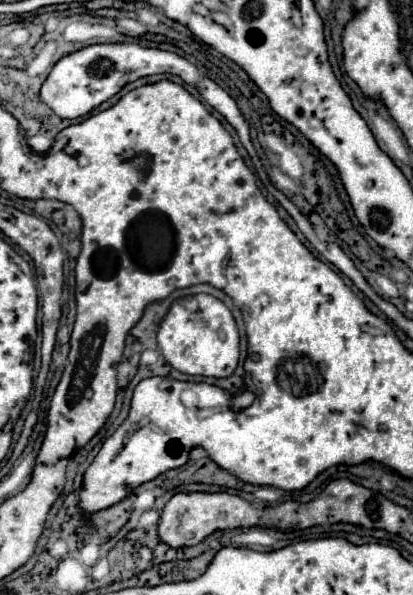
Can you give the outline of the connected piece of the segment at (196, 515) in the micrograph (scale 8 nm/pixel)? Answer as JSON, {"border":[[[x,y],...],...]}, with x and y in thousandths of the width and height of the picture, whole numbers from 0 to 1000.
{"border":[[[528,827],[528,830],[421,830],[412,844],[397,850],[387,881],[383,881],[383,904],[407,914],[412,921],[446,921],[446,918],[475,918],[523,891],[552,891],[552,887],[586,887],[586,884],[659,884],[644,881],[634,857],[615,854],[605,844],[596,844],[581,834]]]}

